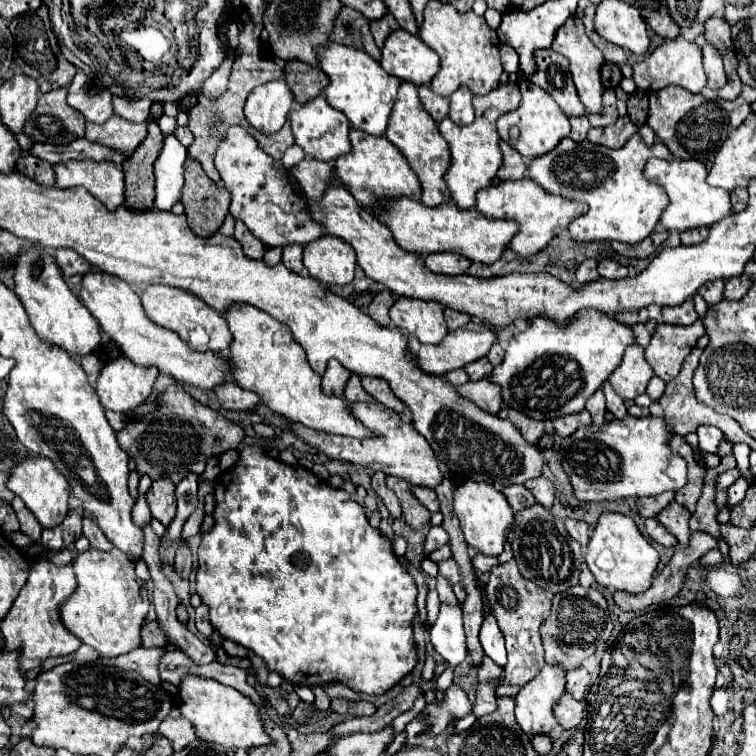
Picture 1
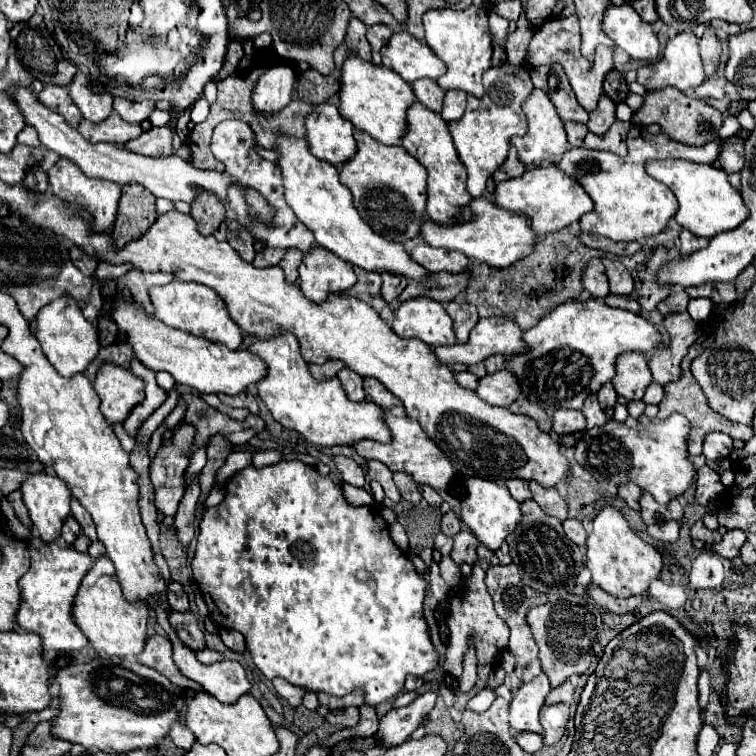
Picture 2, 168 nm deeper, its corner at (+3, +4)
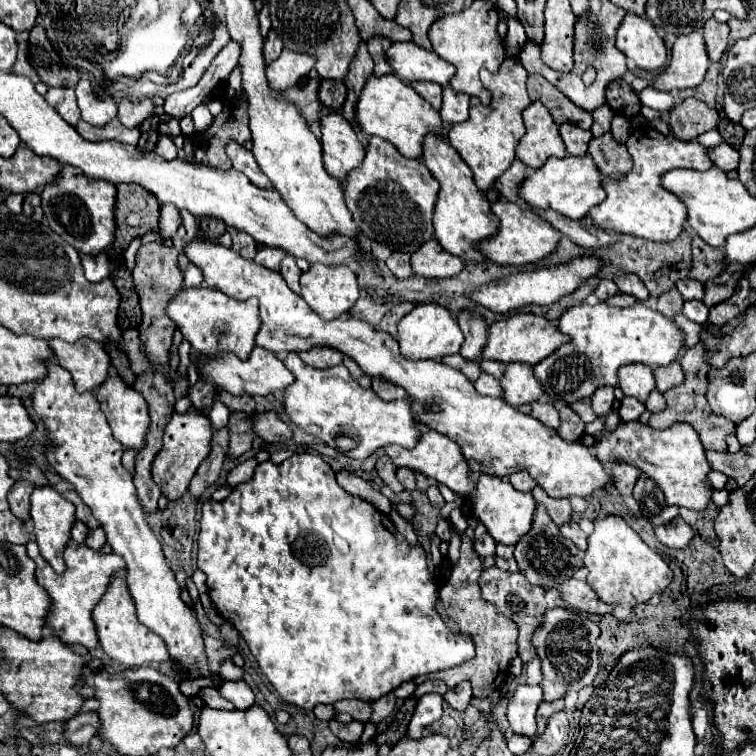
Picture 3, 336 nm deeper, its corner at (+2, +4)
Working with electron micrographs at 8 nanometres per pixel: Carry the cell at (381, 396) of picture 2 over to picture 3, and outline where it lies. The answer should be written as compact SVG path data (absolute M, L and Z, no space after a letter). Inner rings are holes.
M372 379L372 391L384 399L384 401L396 401L396 399L404 399L404 389L392 385L392 383L386 383L382 379Z

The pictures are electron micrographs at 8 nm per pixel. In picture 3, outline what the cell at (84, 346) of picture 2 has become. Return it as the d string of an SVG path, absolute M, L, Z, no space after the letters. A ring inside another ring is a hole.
M90 337L78 339L74 343L50 339L50 347L56 363L70 371L76 391L90 391L106 379L110 357L98 341Z

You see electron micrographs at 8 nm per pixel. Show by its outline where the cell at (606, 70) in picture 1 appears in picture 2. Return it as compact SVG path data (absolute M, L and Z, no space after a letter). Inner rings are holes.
M613 69L605 77L603 89L605 89L605 95L611 97L611 101L615 101L615 103L623 103L627 99L627 95L629 95L629 85L627 85L625 77L617 69Z

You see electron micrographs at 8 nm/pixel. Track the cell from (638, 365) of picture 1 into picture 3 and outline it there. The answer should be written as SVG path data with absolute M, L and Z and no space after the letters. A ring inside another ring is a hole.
M628 363L618 369L618 387L626 397L646 401L648 393L656 387L652 367L642 363Z

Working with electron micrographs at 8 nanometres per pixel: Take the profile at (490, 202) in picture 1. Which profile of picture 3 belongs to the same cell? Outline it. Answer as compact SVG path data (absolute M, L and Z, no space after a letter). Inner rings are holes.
M564 157L564 159L548 159L546 165L536 169L530 177L526 177L520 183L520 197L526 201L528 207L532 209L552 209L568 219L582 219L586 213L594 207L600 205L606 197L602 189L602 175L596 169L592 157Z

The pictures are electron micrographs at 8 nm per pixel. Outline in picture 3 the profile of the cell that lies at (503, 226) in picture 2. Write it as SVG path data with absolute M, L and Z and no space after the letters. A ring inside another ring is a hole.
M496 201L492 203L492 213L500 219L500 229L496 231L496 235L484 239L478 243L478 251L484 253L486 259L500 263L500 265L528 265L528 263L536 263L544 257L548 257L558 241L560 241L560 233L548 223L544 221L540 215L532 213L532 209L524 209L516 203L510 201Z

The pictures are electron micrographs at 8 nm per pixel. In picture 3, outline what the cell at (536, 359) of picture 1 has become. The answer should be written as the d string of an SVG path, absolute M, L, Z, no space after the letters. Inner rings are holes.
M606 303L574 305L558 319L558 331L568 335L570 341L532 367L534 377L540 381L550 403L564 401L566 405L572 405L582 397L590 397L598 387L616 387L618 367L626 363L668 365L682 347L682 333L674 321L642 303L626 309L610 307Z

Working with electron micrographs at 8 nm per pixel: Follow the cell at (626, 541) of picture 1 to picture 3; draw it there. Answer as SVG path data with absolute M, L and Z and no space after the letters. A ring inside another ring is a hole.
M606 515L604 519L596 519L594 533L588 539L584 567L588 569L588 583L604 603L640 605L652 595L662 593L672 581L672 571L666 561L652 551L622 517Z

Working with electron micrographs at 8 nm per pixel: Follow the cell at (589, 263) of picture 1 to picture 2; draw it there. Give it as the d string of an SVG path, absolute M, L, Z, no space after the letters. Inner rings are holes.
M593 259L585 273L583 273L583 285L585 289L591 293L591 297L599 299L599 297L607 297L609 291L609 283L607 283L607 275L605 275L605 267L601 263L601 259Z

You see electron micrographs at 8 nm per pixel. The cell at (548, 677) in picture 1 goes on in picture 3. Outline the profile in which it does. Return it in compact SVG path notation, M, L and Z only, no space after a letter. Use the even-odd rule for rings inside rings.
M518 685L514 697L508 703L508 721L518 735L536 735L536 709L542 701L542 689L530 685Z

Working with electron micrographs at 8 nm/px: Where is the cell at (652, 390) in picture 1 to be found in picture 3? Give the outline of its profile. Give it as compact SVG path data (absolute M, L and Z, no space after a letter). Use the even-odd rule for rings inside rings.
M654 389L654 391L648 395L648 399L646 399L646 409L652 411L652 413L664 409L664 405L666 405L666 403L664 403L664 397L662 397L662 393L660 393L658 389Z

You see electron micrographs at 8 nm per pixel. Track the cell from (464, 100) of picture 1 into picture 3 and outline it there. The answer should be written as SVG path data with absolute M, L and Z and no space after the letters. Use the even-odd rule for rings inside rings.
M444 87L444 103L440 109L440 117L446 125L456 125L468 119L468 101L470 95L458 93L452 87Z

